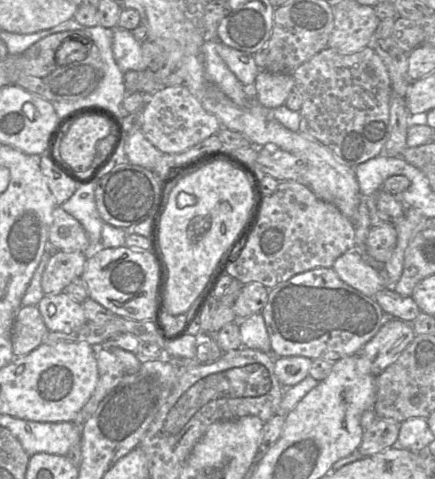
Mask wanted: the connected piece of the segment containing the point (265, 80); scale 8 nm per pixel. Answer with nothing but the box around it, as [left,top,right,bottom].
[252,71,295,110]

